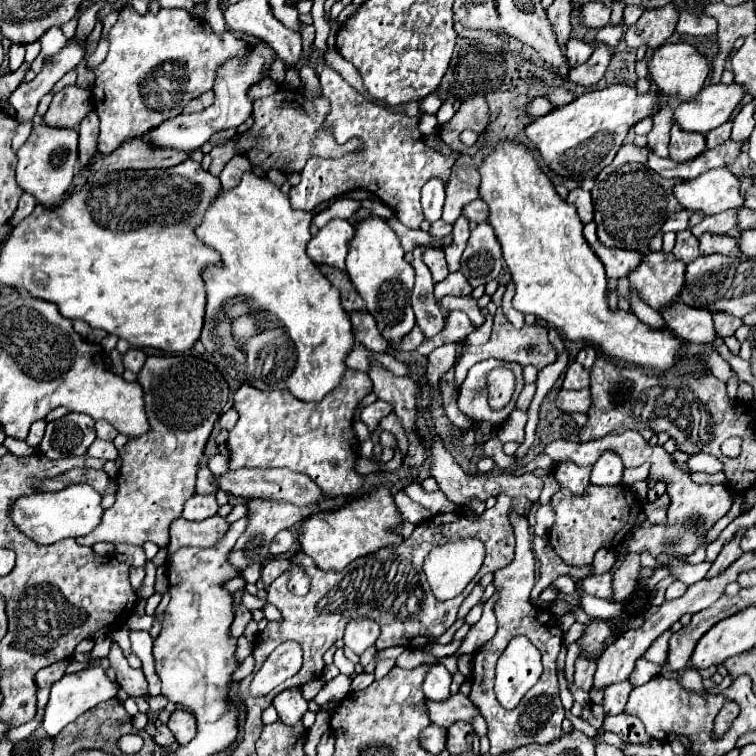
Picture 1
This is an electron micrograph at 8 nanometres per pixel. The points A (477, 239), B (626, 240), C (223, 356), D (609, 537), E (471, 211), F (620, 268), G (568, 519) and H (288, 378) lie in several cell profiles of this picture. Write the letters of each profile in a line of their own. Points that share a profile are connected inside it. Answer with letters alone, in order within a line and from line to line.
A
B
C H
D G
E
F

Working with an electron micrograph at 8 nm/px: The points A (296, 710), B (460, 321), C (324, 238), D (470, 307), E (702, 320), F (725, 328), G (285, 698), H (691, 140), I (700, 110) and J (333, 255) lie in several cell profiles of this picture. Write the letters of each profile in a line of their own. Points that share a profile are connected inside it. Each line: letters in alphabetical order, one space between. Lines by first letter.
A G
B
C J
D
E
F
H
I

